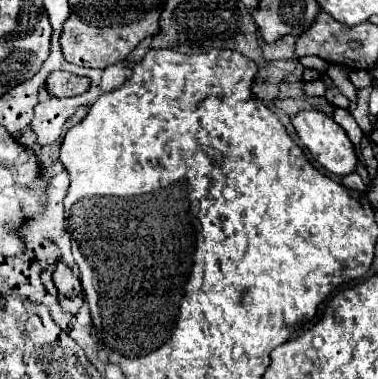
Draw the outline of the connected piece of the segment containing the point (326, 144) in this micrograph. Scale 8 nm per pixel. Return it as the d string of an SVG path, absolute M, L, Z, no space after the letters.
M303 109L299 113L293 115L291 119L301 143L309 149L311 157L315 161L319 161L327 171L335 173L335 175L349 175L355 171L355 165L357 165L357 155L355 155L355 149L353 149L353 143L349 141L347 133L343 131L343 127L339 123L333 121L333 117L325 115L323 111L317 111L317 109Z

